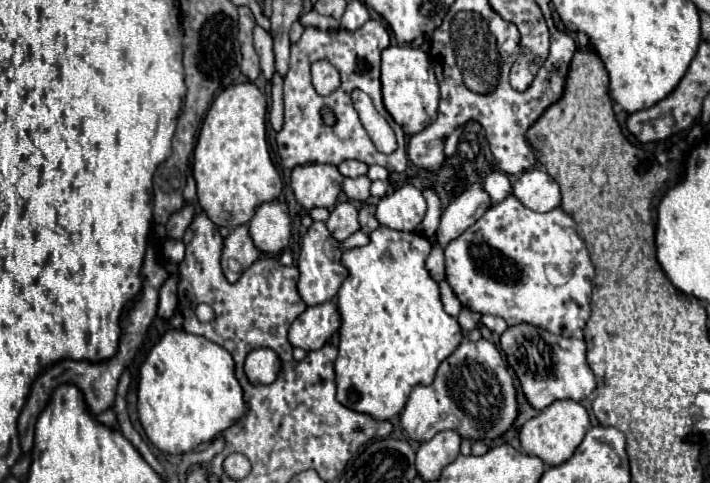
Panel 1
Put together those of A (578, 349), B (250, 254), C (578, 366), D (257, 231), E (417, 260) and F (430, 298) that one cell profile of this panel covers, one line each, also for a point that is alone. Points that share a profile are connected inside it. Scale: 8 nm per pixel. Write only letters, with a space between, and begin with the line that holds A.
A C
B
D
E F

